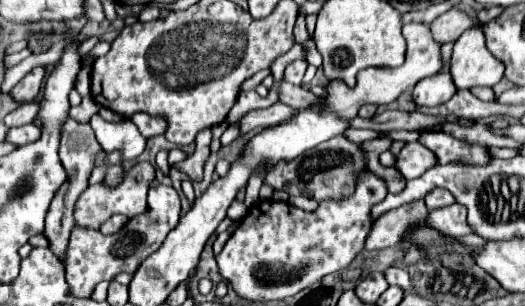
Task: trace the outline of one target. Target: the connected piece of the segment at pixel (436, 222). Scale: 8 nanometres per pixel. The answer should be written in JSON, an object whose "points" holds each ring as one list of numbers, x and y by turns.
{"points":[[450,204,446,208,438,208,432,210,428,214,428,224,432,228,436,228,438,232,442,232,444,236,468,236,474,234,472,226,466,220,466,208,462,204]]}

